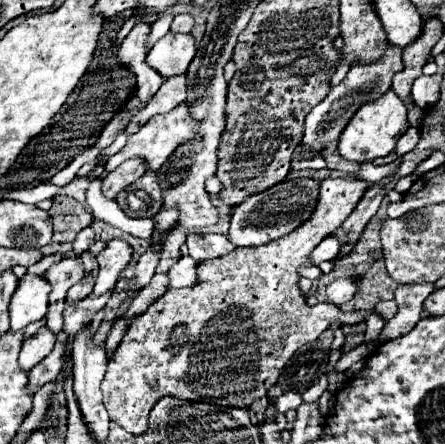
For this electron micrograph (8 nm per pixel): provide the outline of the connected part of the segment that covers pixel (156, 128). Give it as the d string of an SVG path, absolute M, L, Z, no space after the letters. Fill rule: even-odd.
M179 104L179 106L173 108L169 114L153 116L153 118L151 118L151 120L149 120L149 122L147 122L137 134L129 136L127 144L125 144L115 156L111 156L111 158L107 160L105 170L111 172L111 170L115 170L123 160L133 158L133 156L143 158L143 160L147 162L147 168L149 168L149 170L157 170L157 168L161 168L161 164L171 156L171 152L173 152L179 144L195 140L195 128L197 128L197 124L195 124L193 118L189 116L189 108L187 108L187 104Z

